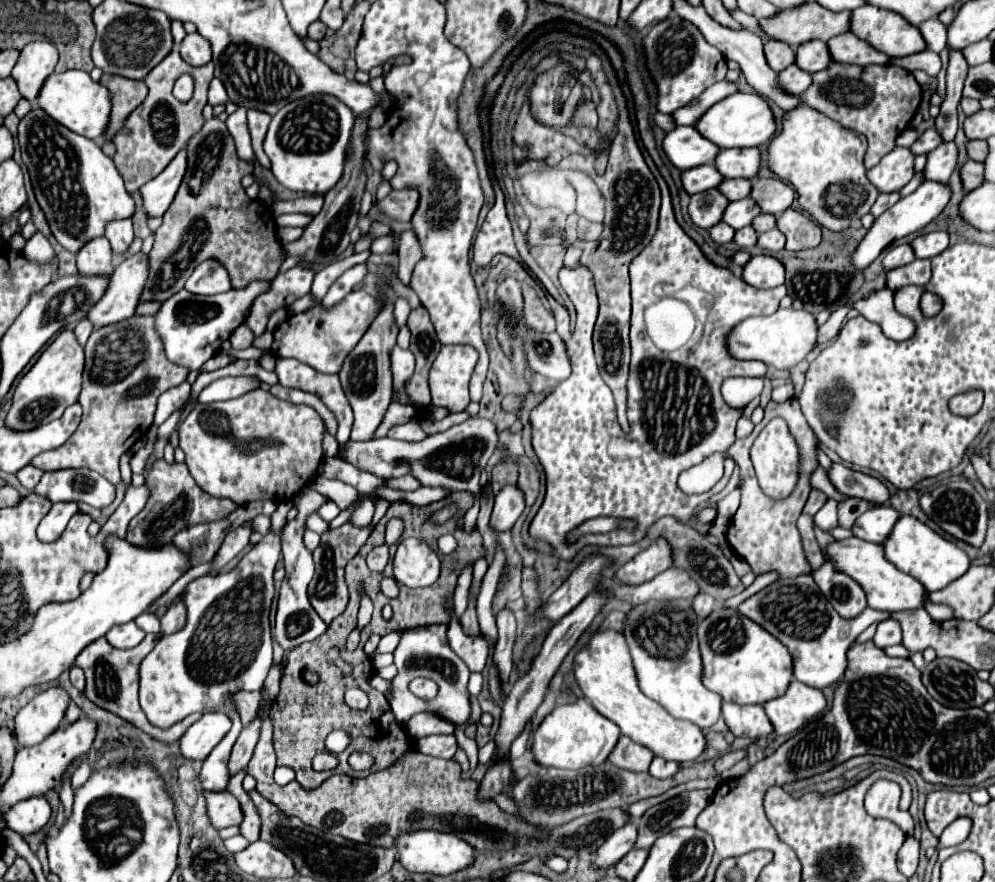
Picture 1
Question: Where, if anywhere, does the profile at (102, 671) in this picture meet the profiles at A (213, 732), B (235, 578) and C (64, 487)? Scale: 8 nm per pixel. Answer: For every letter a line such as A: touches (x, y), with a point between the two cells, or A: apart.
A: touches (189, 727)
B: touches (141, 705)
C: apart

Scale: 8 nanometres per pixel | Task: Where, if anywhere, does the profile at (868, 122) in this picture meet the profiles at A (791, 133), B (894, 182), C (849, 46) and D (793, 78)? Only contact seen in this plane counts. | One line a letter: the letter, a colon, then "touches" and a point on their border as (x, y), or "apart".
A: touches (842, 126)
B: touches (881, 158)
C: touches (860, 65)
D: touches (807, 87)

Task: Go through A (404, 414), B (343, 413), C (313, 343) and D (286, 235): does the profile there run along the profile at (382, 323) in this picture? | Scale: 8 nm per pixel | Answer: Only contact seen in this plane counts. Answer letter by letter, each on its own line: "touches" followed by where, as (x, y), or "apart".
A: touches (382, 420)
B: touches (349, 404)
C: touches (359, 340)
D: apart

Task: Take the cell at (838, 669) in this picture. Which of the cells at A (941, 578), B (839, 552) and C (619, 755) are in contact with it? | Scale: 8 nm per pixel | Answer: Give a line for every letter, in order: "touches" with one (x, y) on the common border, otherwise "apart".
A: apart
B: touches (880, 610)
C: apart

